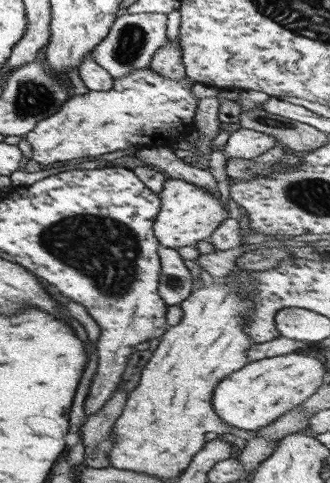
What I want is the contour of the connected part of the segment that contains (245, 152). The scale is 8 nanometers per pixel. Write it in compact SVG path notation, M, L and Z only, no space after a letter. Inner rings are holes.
M238 128L233 130L226 141L226 144L220 148L224 151L224 159L252 159L258 157L268 149L275 147L277 143L274 139L260 131Z

